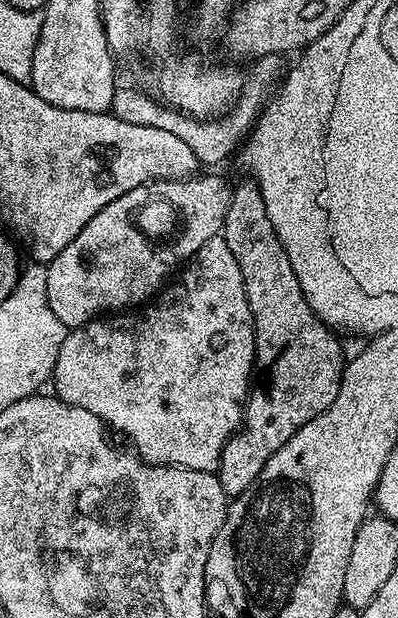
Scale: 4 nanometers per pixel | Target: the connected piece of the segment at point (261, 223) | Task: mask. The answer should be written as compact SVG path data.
M257 183L242 184L231 191L228 214L224 218L220 235L226 239L228 250L232 250L232 255L236 257L240 274L244 274L244 290L248 294L248 306L252 310L254 323L254 373L252 387L246 398L244 426L228 438L220 454L216 473L227 497L233 498L252 486L260 470L264 470L264 462L268 462L268 458L272 458L272 454L276 454L276 450L280 450L280 446L284 446L284 442L288 442L288 438L292 438L300 426L312 422L316 414L324 414L324 410L336 402L342 381L344 355L341 342L334 337L337 335L329 325L318 319L305 300L304 290L297 281L288 254L268 218L267 207Z

